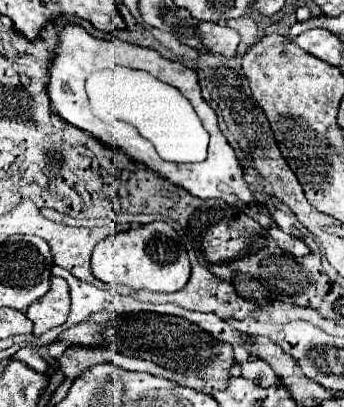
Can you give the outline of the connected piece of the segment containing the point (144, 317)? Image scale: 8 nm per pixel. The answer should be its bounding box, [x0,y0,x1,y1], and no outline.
[59,312,233,390]

